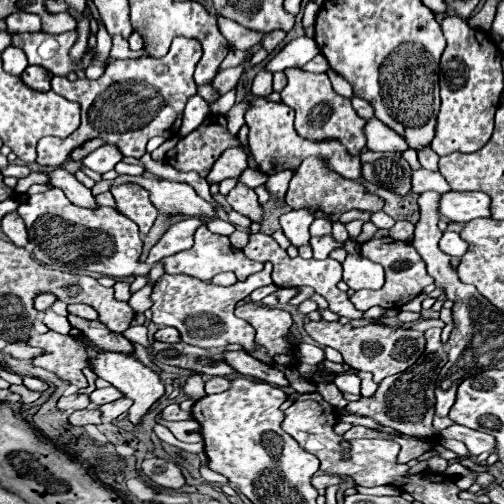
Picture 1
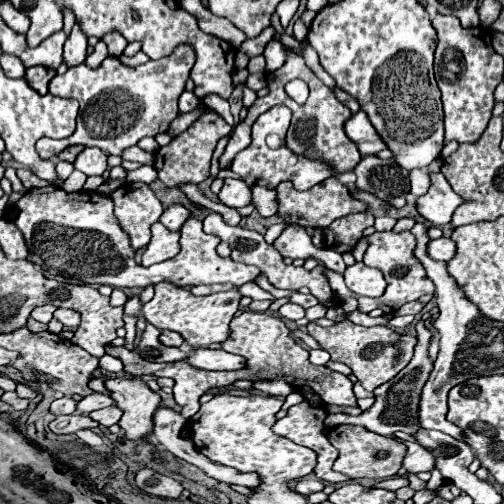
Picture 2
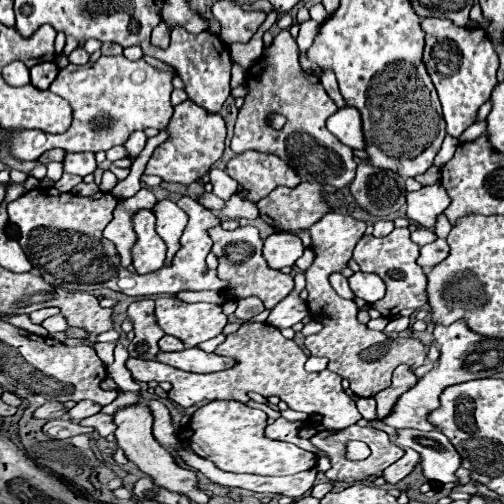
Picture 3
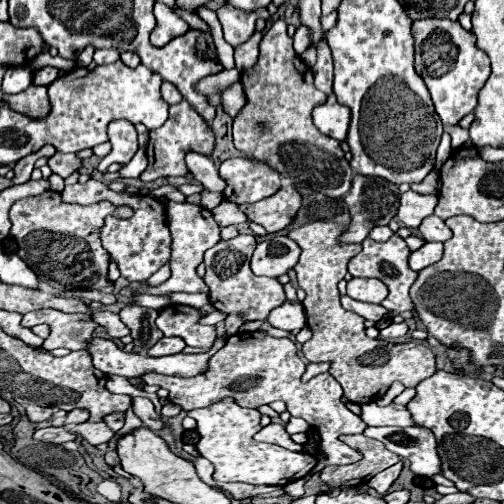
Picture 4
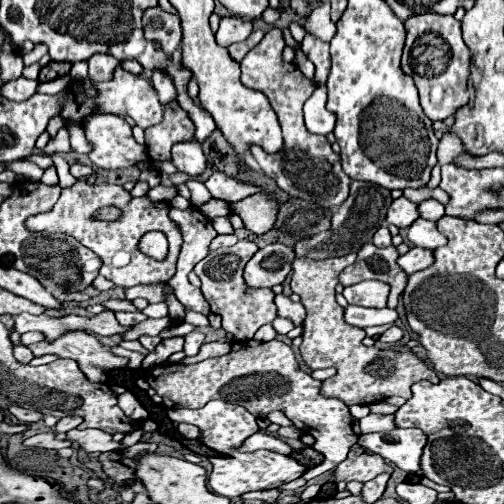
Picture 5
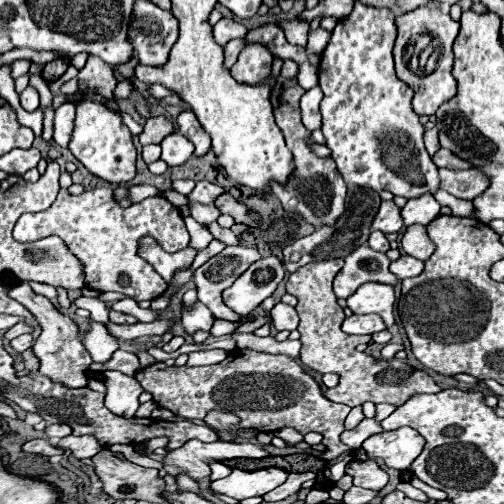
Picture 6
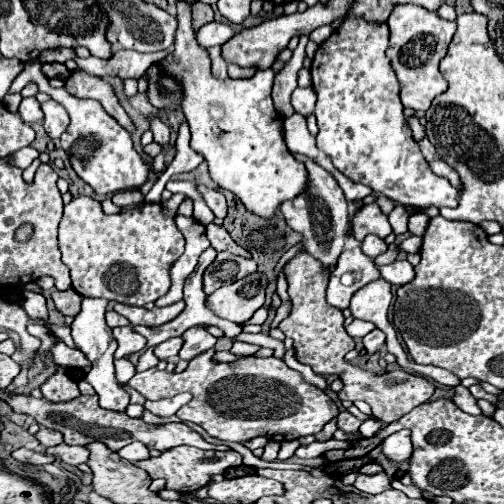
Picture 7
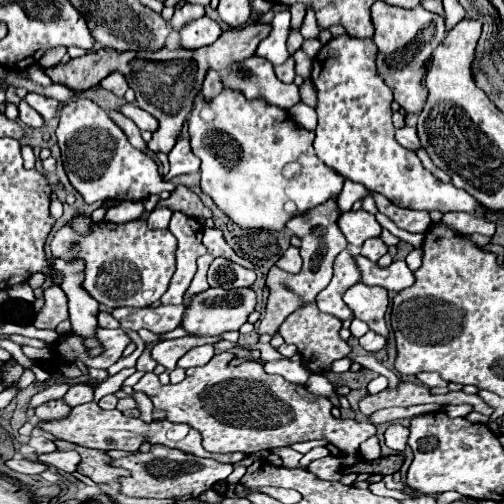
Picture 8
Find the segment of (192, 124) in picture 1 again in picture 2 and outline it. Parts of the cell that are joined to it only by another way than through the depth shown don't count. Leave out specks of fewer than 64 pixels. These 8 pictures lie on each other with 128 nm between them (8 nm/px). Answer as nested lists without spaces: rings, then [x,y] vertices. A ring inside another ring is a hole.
[[[184,92],[184,94],[180,96],[180,112],[182,112],[182,114],[192,112],[192,110],[196,110],[198,106],[200,106],[200,100],[198,100],[196,94],[192,94],[192,92]]]

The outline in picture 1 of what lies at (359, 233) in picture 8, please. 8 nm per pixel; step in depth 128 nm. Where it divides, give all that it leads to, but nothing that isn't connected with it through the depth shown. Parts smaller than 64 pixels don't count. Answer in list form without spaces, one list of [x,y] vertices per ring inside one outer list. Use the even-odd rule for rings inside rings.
[[[422,148],[420,152],[418,152],[418,160],[420,160],[420,164],[424,166],[424,168],[428,168],[428,170],[438,170],[438,154],[432,150],[432,148]],[[448,192],[440,200],[440,216],[452,222],[470,222],[490,216],[490,196],[484,192]]]

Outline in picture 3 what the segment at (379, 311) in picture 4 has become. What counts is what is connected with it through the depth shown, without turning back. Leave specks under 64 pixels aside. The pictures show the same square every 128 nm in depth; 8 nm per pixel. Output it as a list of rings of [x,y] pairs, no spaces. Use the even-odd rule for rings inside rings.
[[[334,272],[334,274],[330,276],[330,284],[332,284],[332,288],[334,288],[342,298],[354,298],[354,294],[352,294],[352,290],[350,290],[350,286],[348,286],[348,282],[346,282],[346,278],[344,278],[342,272]]]

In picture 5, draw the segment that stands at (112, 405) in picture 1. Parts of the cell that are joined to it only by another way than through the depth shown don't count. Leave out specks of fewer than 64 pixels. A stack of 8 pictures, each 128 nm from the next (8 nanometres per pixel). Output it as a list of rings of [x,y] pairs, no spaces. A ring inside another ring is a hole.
[[[86,428],[86,430],[70,430],[66,432],[62,438],[70,440],[70,442],[78,442],[88,454],[102,454],[102,452],[123,451],[129,448],[134,442],[139,442],[143,430],[141,428],[134,432],[125,434],[122,443],[114,442],[112,436],[104,430],[92,430],[92,428]]]

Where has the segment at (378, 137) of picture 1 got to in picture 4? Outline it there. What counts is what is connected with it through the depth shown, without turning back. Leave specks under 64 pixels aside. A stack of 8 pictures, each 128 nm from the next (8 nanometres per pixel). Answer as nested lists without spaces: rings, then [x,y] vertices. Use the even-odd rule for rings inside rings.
[[[334,94],[328,96],[326,104],[322,104],[320,108],[314,108],[312,114],[314,114],[314,124],[322,134],[340,142],[346,140],[348,126],[350,126],[350,108],[338,104]]]

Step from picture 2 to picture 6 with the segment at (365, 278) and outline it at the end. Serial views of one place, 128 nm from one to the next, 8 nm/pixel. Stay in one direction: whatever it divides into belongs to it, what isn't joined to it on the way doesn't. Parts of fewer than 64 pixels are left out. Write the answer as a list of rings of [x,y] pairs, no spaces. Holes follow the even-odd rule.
[[[376,282],[362,284],[352,296],[346,298],[346,304],[354,314],[376,312],[384,318],[386,326],[394,324],[394,314],[392,314],[394,288],[388,284],[376,284]]]

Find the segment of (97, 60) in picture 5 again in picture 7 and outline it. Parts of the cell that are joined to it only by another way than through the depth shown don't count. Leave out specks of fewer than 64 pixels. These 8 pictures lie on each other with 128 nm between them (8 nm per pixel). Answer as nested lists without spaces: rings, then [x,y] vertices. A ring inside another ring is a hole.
[[[76,70],[66,80],[66,90],[72,96],[78,96],[78,98],[94,98],[94,100],[98,100],[104,106],[104,110],[108,114],[112,114],[128,132],[134,130],[134,124],[132,124],[130,116],[124,112],[124,108],[120,106],[120,100],[114,94],[114,88],[110,84],[106,84],[102,78],[96,78],[92,74],[84,72],[84,70]]]

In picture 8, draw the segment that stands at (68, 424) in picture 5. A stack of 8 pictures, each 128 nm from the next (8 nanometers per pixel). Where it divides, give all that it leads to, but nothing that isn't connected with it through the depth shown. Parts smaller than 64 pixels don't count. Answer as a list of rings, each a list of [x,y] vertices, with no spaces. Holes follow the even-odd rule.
[[[34,434],[34,436],[30,438],[30,446],[36,450],[36,454],[44,454],[44,452],[56,450],[54,440],[52,440],[50,436],[46,436],[46,434]]]

